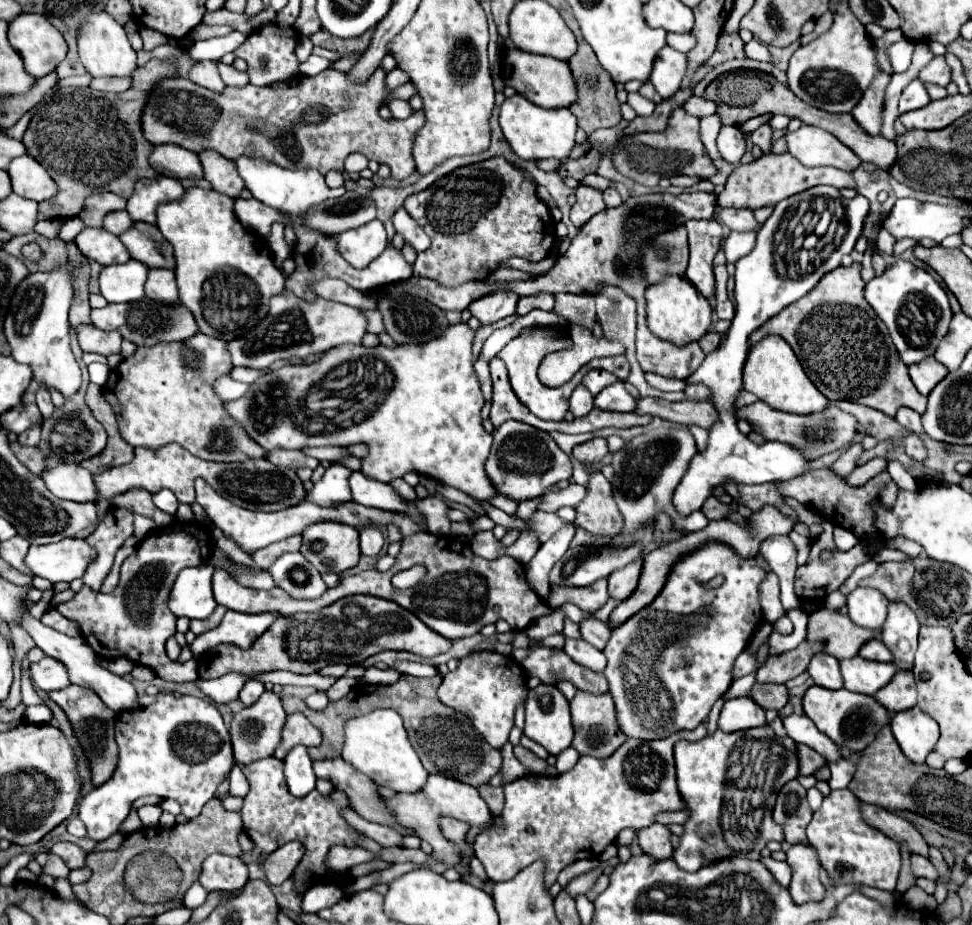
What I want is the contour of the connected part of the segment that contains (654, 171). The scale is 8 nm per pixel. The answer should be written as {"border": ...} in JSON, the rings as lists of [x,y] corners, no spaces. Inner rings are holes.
{"border":[[[675,108],[669,116],[669,124],[665,130],[637,132],[637,134],[619,138],[613,144],[613,154],[611,154],[611,162],[615,170],[631,178],[633,182],[649,186],[649,188],[657,186],[661,178],[671,178],[677,174],[689,174],[689,176],[699,176],[699,178],[713,176],[717,170],[699,140],[697,122],[699,118],[689,116],[683,108]]]}

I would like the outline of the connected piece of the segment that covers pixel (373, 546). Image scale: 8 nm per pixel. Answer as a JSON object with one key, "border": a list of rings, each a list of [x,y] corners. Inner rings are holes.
{"border":[[[373,524],[359,530],[359,540],[361,540],[361,554],[365,554],[365,556],[377,556],[385,544],[381,530]]]}

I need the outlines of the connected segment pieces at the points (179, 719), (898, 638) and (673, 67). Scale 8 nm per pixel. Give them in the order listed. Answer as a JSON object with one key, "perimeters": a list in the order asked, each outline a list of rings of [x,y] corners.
{"perimeters":[[[[173,694],[138,695],[137,702],[145,708],[119,712],[115,718],[119,764],[113,776],[77,804],[77,816],[95,842],[117,834],[131,804],[143,796],[171,798],[179,802],[185,818],[199,816],[203,804],[215,796],[217,786],[235,764],[229,732],[213,702]]],[[[889,602],[887,620],[881,630],[883,644],[893,652],[893,664],[899,670],[911,670],[917,648],[919,622],[915,612],[903,602]]],[[[671,46],[659,50],[659,54],[655,56],[649,82],[655,86],[661,98],[671,98],[681,88],[685,66],[687,66],[687,56],[683,52],[677,52]]]]}

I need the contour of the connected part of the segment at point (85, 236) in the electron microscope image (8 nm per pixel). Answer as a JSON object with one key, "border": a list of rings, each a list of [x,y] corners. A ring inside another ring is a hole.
{"border":[[[83,228],[77,234],[77,246],[85,258],[99,262],[101,266],[127,262],[131,256],[119,236],[109,234],[103,228]]]}

